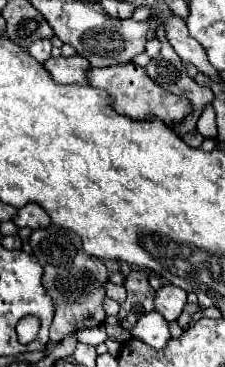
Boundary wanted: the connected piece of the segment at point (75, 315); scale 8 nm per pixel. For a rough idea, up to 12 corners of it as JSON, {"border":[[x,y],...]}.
{"border":[[33,230],[51,342],[103,324],[107,268],[73,230]]}

